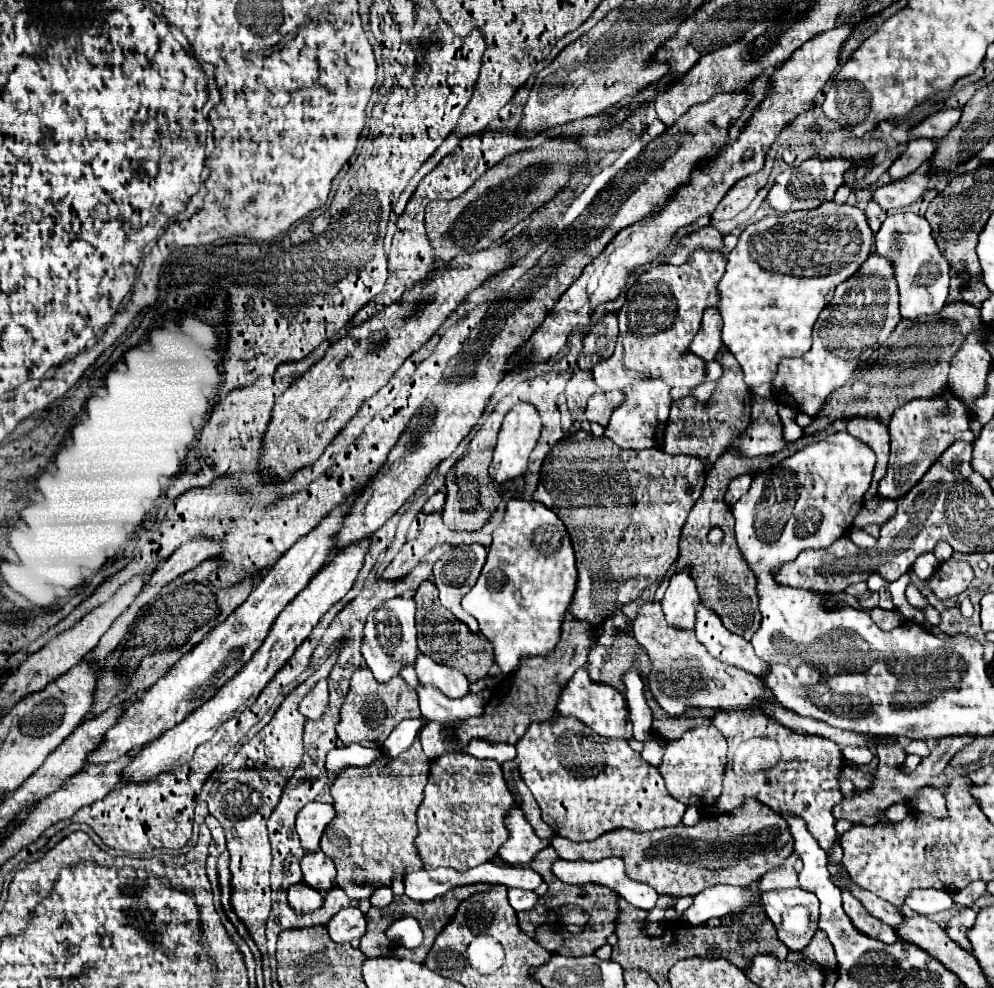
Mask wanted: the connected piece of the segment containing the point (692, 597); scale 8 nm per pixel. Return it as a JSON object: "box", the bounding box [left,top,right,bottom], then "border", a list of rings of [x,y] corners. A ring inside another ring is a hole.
{"box":[661,568,699,630],"border":[[[687,568],[671,576],[671,584],[669,584],[667,592],[665,592],[665,598],[661,600],[661,606],[663,606],[663,614],[667,614],[667,622],[673,628],[679,628],[679,630],[691,630],[693,628],[693,624],[695,624],[695,608],[699,606],[699,596],[697,596],[695,582],[689,576]]]}

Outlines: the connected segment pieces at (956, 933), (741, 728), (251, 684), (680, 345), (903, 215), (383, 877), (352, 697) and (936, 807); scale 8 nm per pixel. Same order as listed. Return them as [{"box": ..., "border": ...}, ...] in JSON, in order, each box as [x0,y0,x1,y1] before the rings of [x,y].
[{"box":[947,908,976,954],"border":[[[965,908],[959,913],[959,916],[955,916],[949,924],[947,924],[947,934],[949,938],[959,944],[965,952],[973,954],[971,952],[971,942],[967,940],[967,930],[969,930],[976,919],[976,912],[971,908]]]},{"box":[711,708,847,858],"border":[[[759,708],[719,710],[711,718],[711,724],[719,728],[729,742],[723,794],[713,810],[731,812],[739,808],[743,800],[755,798],[779,814],[805,820],[809,832],[831,858],[831,850],[839,838],[831,808],[843,800],[839,778],[847,766],[841,748],[827,738],[783,728],[777,720],[771,720],[771,716],[763,716]]]},{"box":[123,536,371,782],"border":[[[365,536],[363,540],[357,540],[355,544],[333,554],[331,560],[317,572],[317,576],[311,578],[307,588],[303,588],[303,592],[299,592],[299,596],[295,596],[295,600],[291,600],[291,604],[287,604],[287,608],[281,612],[281,616],[271,626],[265,642],[255,652],[253,660],[249,660],[237,672],[237,676],[233,676],[225,686],[221,686],[213,698],[209,698],[203,706],[193,710],[181,724],[171,728],[171,732],[165,732],[163,736],[159,736],[159,740],[153,740],[151,744],[143,746],[141,752],[133,758],[133,762],[123,770],[125,780],[133,780],[133,782],[149,780],[149,778],[157,776],[159,772],[173,770],[179,764],[187,764],[187,760],[193,758],[195,748],[199,744],[211,740],[215,730],[225,720],[241,714],[247,706],[251,706],[257,700],[257,696],[261,694],[261,690],[269,684],[269,680],[277,674],[277,670],[293,656],[295,648],[311,634],[313,626],[321,620],[321,616],[351,590],[351,586],[353,586],[353,582],[355,582],[355,578],[363,566],[369,544],[371,544],[371,538]]]},{"box":[591,250,727,392],"border":[[[695,250],[681,266],[661,264],[639,276],[635,286],[627,292],[619,318],[619,340],[613,356],[599,362],[591,374],[595,384],[609,392],[613,390],[613,370],[637,372],[649,380],[663,380],[669,386],[695,388],[705,382],[705,360],[687,352],[693,336],[699,330],[701,316],[707,306],[719,306],[719,280],[725,272],[727,258],[719,252]]]},{"box":[875,212,949,320],"border":[[[897,212],[885,218],[885,222],[881,224],[881,230],[875,234],[875,252],[879,256],[885,256],[891,260],[893,268],[895,268],[895,280],[897,280],[897,288],[899,288],[899,310],[901,316],[907,320],[917,320],[919,316],[929,316],[929,314],[937,314],[947,300],[947,292],[949,292],[949,264],[943,258],[943,254],[939,252],[933,236],[931,236],[931,226],[923,216],[917,216],[913,212]]]},{"box":[321,740,431,900],"border":[[[419,740],[397,758],[381,756],[367,768],[347,768],[339,772],[337,782],[331,786],[333,806],[337,810],[335,820],[325,828],[321,838],[321,850],[335,862],[337,886],[353,900],[369,898],[377,888],[391,886],[393,874],[405,876],[407,872],[421,870],[423,862],[415,848],[415,836],[419,834],[415,812],[423,800],[423,788],[427,784],[431,760],[425,756]]]},{"box":[337,668,421,748],"border":[[[361,668],[351,676],[351,688],[341,708],[341,722],[337,724],[337,736],[343,744],[383,748],[387,736],[393,730],[393,724],[399,724],[407,718],[417,718],[417,716],[421,716],[421,712],[419,712],[419,698],[415,688],[411,688],[399,676],[395,676],[387,684],[379,684],[371,676],[371,670]]]},{"box":[913,786,947,818],"border":[[[927,786],[919,792],[915,804],[913,804],[913,810],[919,812],[919,814],[925,814],[925,816],[935,816],[935,818],[947,818],[947,808],[945,808],[945,796],[933,788],[933,786]]]}]

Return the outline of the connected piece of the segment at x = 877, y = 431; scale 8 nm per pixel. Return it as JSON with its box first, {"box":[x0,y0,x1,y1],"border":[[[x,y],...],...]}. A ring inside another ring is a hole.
{"box":[847,418,889,498],"border":[[[851,418],[847,422],[847,432],[859,440],[863,440],[877,456],[877,464],[875,464],[875,472],[873,472],[873,482],[869,486],[869,490],[865,492],[865,498],[873,498],[877,494],[877,482],[885,476],[887,470],[887,460],[889,460],[889,434],[887,428],[883,424],[879,424],[877,420],[869,420],[869,418]]]}

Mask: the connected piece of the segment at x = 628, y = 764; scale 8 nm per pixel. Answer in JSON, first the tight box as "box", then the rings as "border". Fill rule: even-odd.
{"box":[515,716,687,842],"border":[[[563,716],[531,724],[515,748],[519,772],[555,836],[581,842],[615,828],[649,832],[679,824],[687,810],[667,792],[659,770],[631,750],[627,740],[603,738],[589,728],[569,732]]]}

